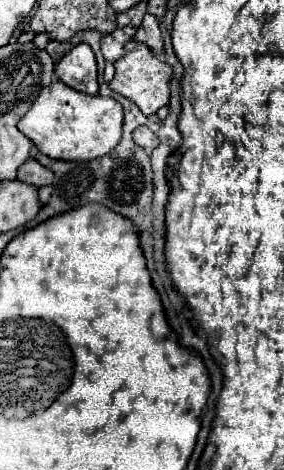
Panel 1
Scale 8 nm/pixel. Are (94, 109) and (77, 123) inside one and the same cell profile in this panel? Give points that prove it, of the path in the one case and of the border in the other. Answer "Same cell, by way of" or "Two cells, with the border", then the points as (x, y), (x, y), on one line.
Same cell, by way of (86, 118)

